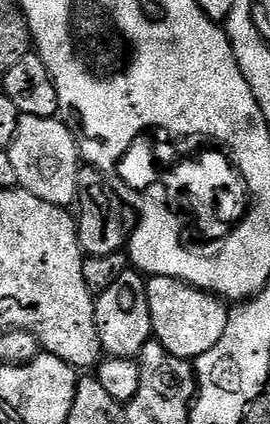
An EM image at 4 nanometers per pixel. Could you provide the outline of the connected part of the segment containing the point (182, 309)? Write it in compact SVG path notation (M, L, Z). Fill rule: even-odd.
M151 277L146 283L146 291L148 312L152 312L153 337L174 358L197 360L220 344L231 315L223 299L175 278Z

